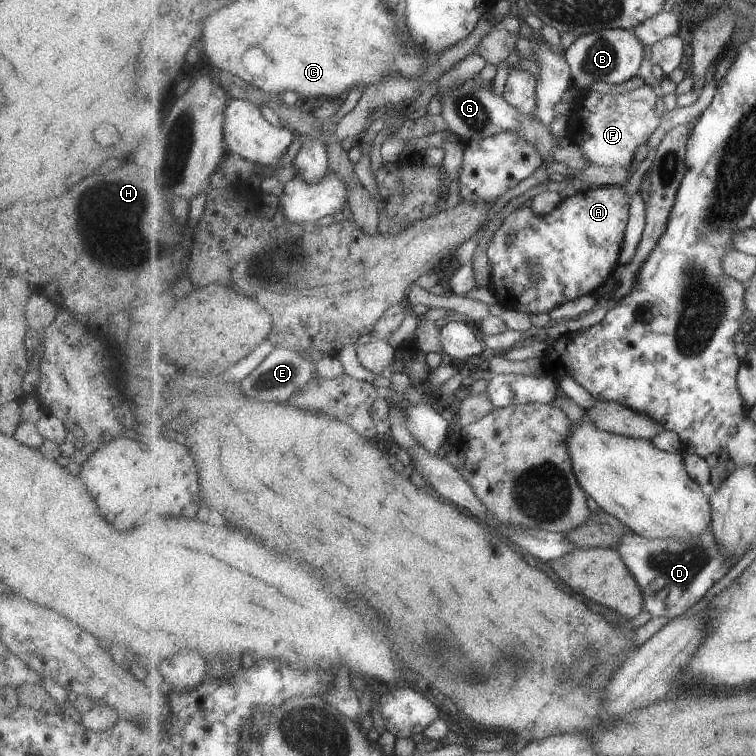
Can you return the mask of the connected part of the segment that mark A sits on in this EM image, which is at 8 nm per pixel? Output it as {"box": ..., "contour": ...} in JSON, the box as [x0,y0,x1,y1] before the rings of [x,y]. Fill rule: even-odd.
{"box":[487,185,632,314],"contour":[[[604,185],[580,191],[544,216],[536,214],[532,206],[520,206],[502,223],[487,248],[490,280],[495,286],[491,291],[497,295],[501,308],[550,314],[559,306],[598,292],[613,278],[621,266],[631,219],[632,200],[621,187]],[[513,233],[517,239],[509,247]],[[534,269],[542,271],[540,281],[531,277]]]}

